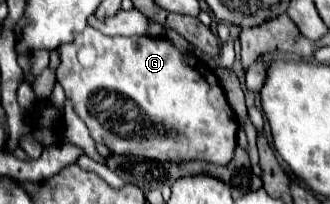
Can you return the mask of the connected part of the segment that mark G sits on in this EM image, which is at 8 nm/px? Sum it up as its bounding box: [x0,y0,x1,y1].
[57,26,237,164]

